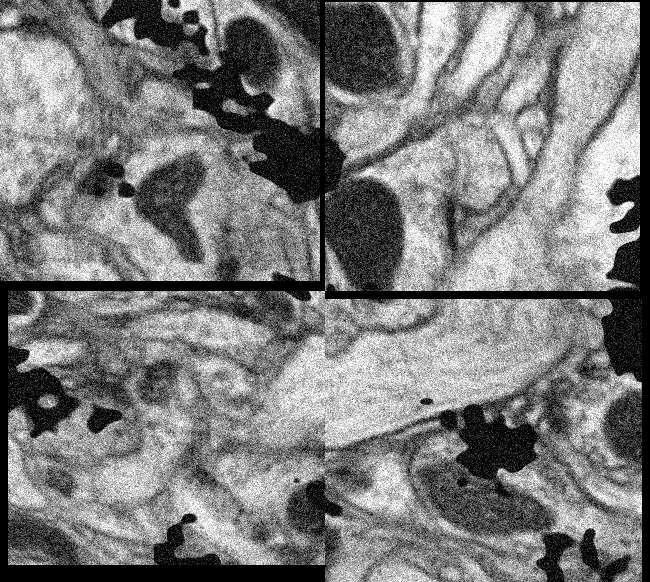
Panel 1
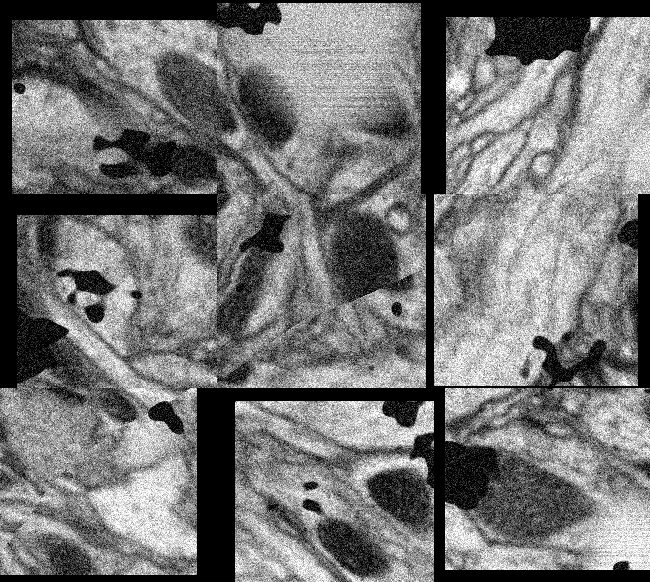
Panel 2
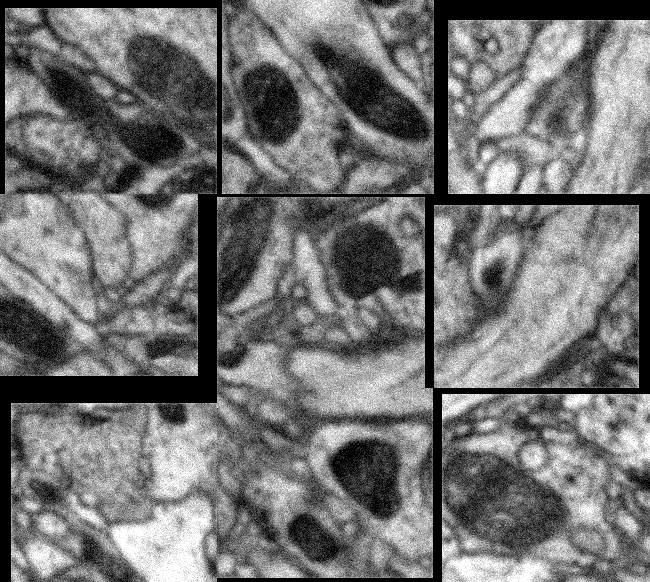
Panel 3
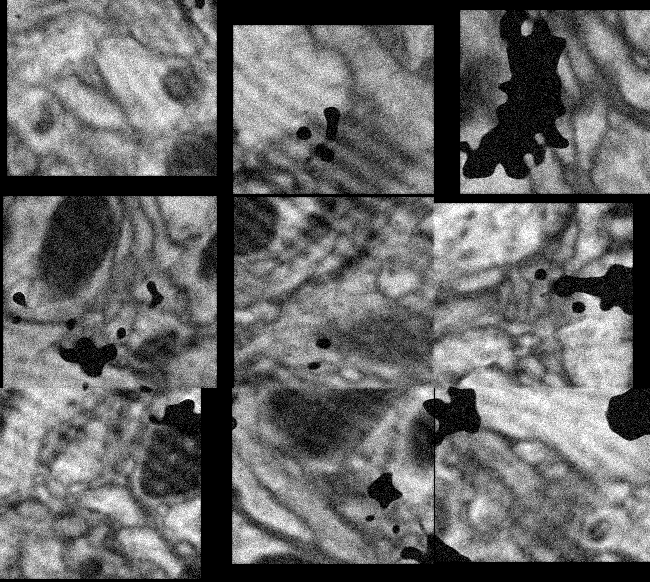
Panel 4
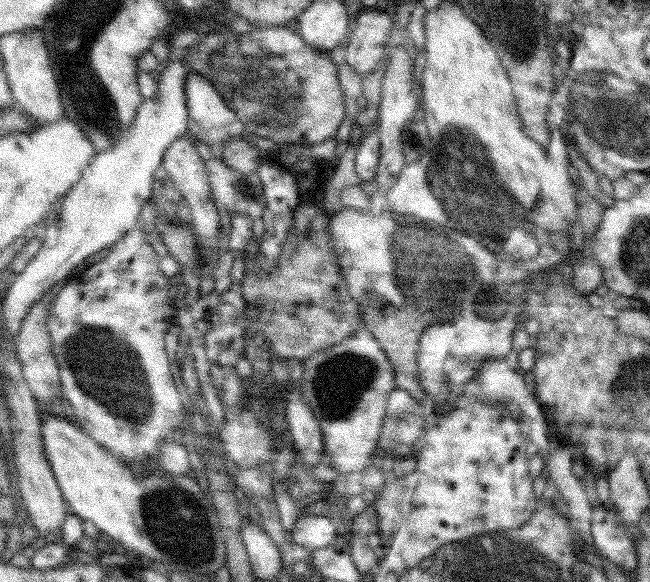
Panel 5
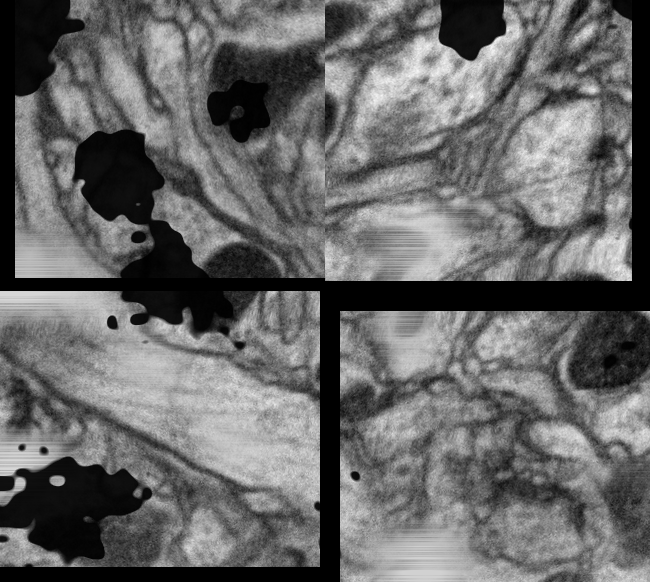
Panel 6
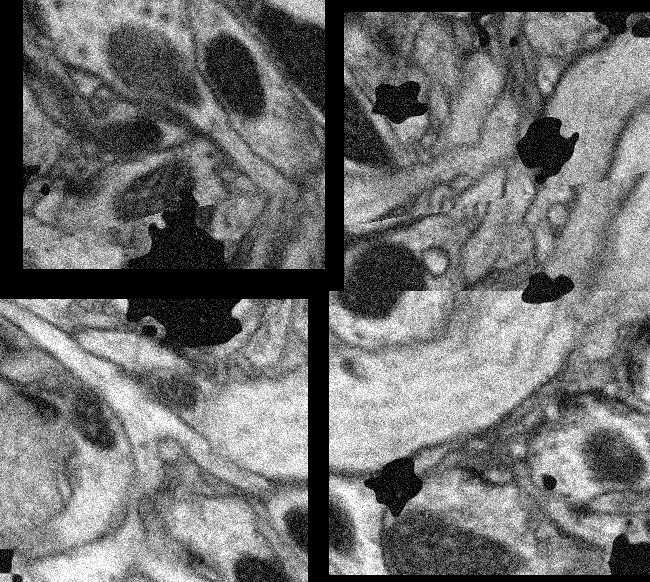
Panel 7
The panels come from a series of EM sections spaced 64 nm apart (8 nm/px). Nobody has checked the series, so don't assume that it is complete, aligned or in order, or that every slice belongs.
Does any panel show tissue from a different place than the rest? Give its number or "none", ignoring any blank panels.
5

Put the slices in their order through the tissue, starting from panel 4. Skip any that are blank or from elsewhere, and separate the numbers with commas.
4, 6, 1, 7, 2, 3

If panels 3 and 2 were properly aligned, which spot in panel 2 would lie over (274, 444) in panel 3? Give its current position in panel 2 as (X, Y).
(309, 464)

